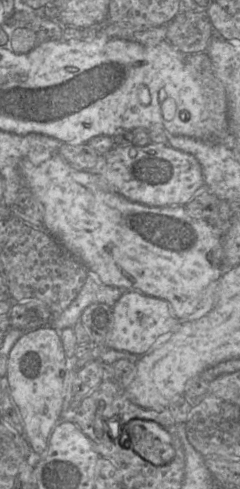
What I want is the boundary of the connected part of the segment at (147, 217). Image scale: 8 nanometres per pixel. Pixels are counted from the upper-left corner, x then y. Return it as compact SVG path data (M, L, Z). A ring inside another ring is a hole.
M58 153L48 159L41 160L37 164L32 164L29 160L23 160L20 164L20 172L26 187L32 191L41 205L44 229L54 236L74 257L80 260L88 271L96 273L104 284L115 286L125 291L137 291L150 297L163 299L168 302L172 314L177 319L201 319L211 310L217 285L222 276L223 245L221 235L208 221L191 217L184 206L147 206L128 200L114 191L100 175L75 169Z

